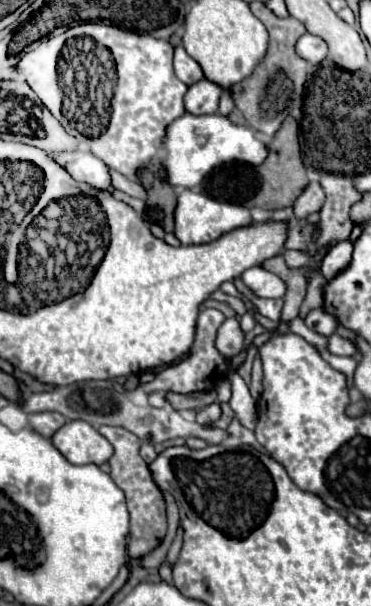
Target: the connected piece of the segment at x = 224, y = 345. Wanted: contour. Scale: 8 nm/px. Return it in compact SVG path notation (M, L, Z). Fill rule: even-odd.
M231 317L231 319L227 319L227 321L219 327L215 345L217 345L217 349L219 349L225 357L233 359L233 357L243 349L243 339L245 339L245 333L241 331L239 319L237 319L237 317Z

